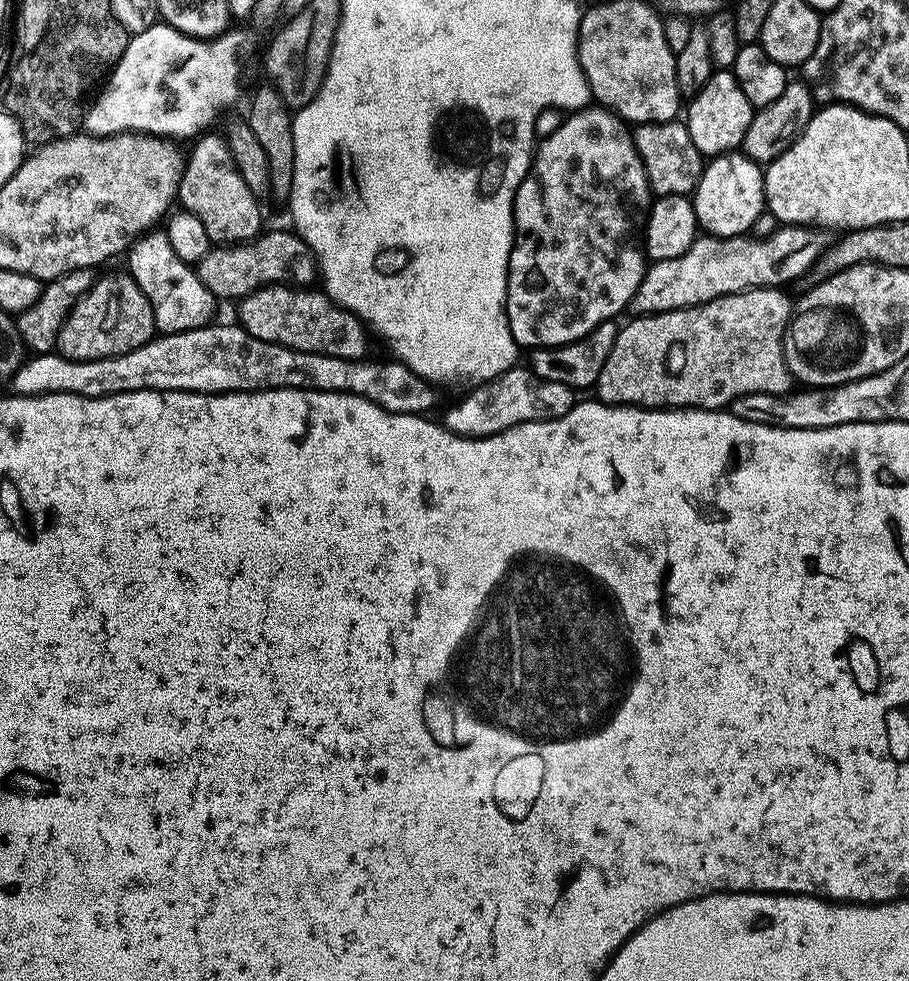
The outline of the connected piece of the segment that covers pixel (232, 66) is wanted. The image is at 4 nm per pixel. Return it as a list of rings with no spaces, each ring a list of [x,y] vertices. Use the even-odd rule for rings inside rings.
[[[163,22],[152,24],[129,39],[122,58],[99,89],[100,97],[96,101],[93,99],[85,111],[83,131],[89,136],[147,132],[149,135],[175,138],[180,142],[199,137],[205,130],[211,129],[208,127],[215,122],[218,108],[234,103],[240,96],[240,51],[243,48],[244,36],[235,30],[224,32],[212,40],[199,40],[182,34]]]

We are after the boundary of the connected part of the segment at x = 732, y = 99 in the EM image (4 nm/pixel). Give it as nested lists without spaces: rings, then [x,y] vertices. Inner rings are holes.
[[[731,70],[713,71],[712,77],[701,86],[699,92],[691,97],[686,108],[686,123],[690,130],[690,138],[694,138],[694,146],[698,146],[701,156],[711,158],[723,156],[725,152],[739,149],[746,138],[746,126],[750,126],[752,103],[742,94],[736,76]]]

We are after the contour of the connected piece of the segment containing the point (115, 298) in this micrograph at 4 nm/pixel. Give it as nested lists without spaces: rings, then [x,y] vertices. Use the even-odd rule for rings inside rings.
[[[127,271],[112,272],[109,276],[101,275],[91,290],[82,299],[76,301],[68,317],[64,319],[62,330],[58,334],[55,351],[71,360],[97,360],[98,358],[114,358],[130,354],[130,350],[138,350],[138,346],[157,335],[154,322],[154,310],[150,310],[150,302],[142,290],[138,290],[138,282],[128,275]]]

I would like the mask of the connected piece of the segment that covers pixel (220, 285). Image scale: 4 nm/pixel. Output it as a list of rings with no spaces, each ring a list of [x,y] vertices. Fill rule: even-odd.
[[[295,231],[268,232],[256,237],[255,240],[245,240],[242,244],[230,244],[227,246],[213,246],[208,249],[200,263],[195,265],[196,273],[200,275],[200,281],[221,301],[239,301],[241,298],[250,295],[254,290],[263,288],[266,284],[286,284],[289,286],[308,286],[311,280],[318,276],[316,259],[314,254],[306,246],[306,242]]]

